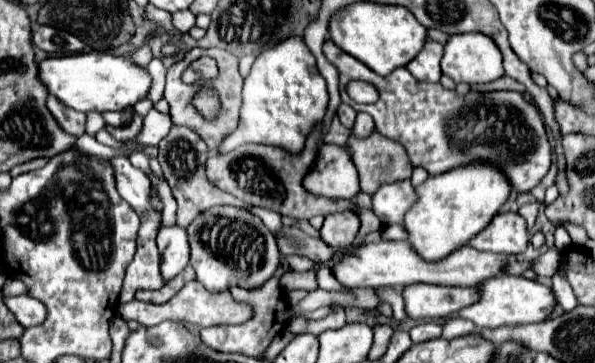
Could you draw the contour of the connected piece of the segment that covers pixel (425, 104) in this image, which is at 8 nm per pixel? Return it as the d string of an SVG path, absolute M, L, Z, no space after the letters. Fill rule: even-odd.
M326 40L324 42L324 56L330 64L334 64L340 72L340 96L342 102L350 104L356 112L366 112L374 118L376 130L394 140L400 142L406 148L406 154L412 162L412 166L424 168L430 176L434 174L444 174L446 170L454 170L454 166L466 166L470 162L492 162L492 166L498 166L502 174L506 174L506 180L512 186L512 192L526 194L532 188L540 184L540 180L546 176L552 164L552 146L546 136L546 128L540 116L540 110L534 102L524 100L520 92L478 92L470 90L468 94L460 96L456 90L446 90L442 84L432 84L432 82L418 82L406 68L396 68L394 70L394 84L388 84L388 80L376 72L372 72L366 64L360 60L352 58L344 50L340 50L334 42ZM350 80L362 80L370 82L380 98L376 104L358 104L346 94L346 84Z

